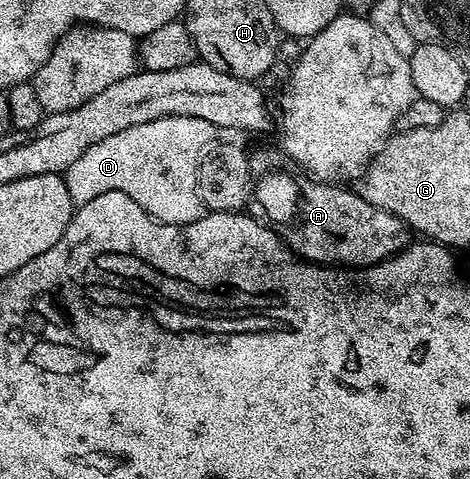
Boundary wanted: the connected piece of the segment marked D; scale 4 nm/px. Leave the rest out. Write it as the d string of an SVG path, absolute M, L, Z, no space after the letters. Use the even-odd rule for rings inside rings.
M166 116L163 119L154 119L153 122L142 123L141 126L118 131L117 134L87 148L86 152L73 162L73 166L67 169L64 180L71 201L79 207L105 193L121 192L131 197L129 186L133 186L131 182L141 176L141 172L135 170L135 162L137 168L139 162L175 162L175 156L191 156L191 152L197 152L198 158L202 159L205 151L216 141L218 134L218 129L211 122L188 116Z

